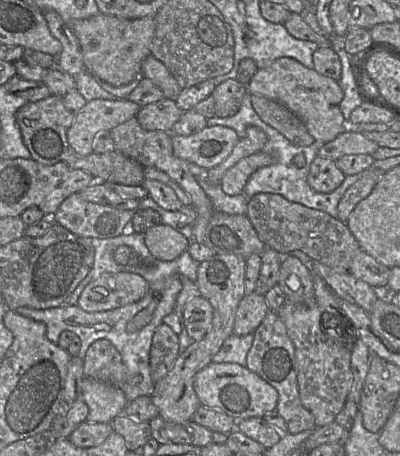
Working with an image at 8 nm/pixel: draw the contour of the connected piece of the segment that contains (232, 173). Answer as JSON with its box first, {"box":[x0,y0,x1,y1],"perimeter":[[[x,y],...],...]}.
{"box":[219,150,276,195],"perimeter":[[[262,150],[242,158],[229,168],[219,182],[222,190],[228,195],[241,194],[249,177],[258,169],[276,162],[273,153]]]}

